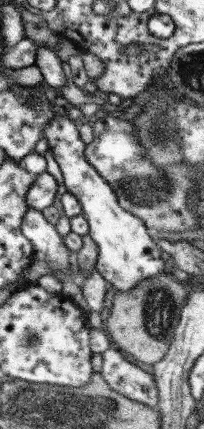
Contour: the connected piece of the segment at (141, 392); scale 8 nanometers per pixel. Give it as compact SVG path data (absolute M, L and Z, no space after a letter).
M112 347L106 348L101 357L99 374L112 391L144 406L157 408L157 389L147 368L124 360Z

